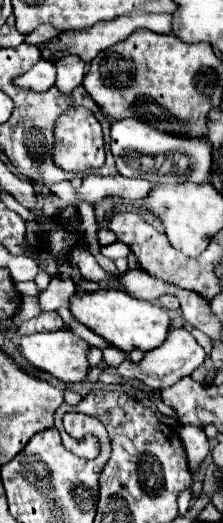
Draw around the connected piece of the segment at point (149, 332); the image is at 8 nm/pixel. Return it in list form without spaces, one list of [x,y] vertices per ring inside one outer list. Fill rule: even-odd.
[[[99,288],[97,292],[83,292],[73,294],[69,298],[73,316],[85,324],[89,330],[105,338],[109,344],[121,348],[123,352],[131,352],[133,348],[139,348],[143,352],[149,352],[163,344],[167,330],[169,330],[169,316],[167,310],[145,300],[137,300],[131,294],[117,290],[117,288]]]

